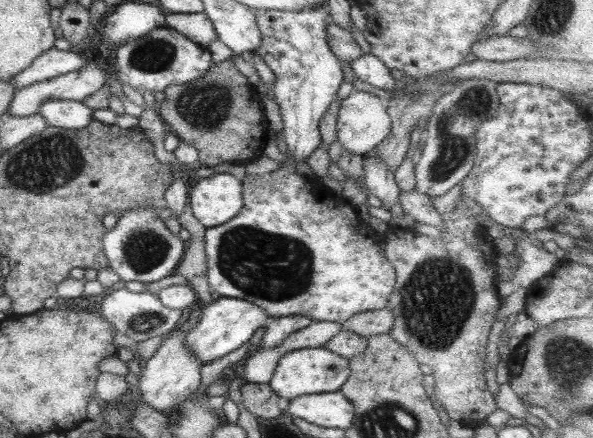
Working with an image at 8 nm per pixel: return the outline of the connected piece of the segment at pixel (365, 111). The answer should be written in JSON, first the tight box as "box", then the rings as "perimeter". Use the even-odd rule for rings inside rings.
{"box":[337,90,391,156],"perimeter":[[[352,90],[349,96],[340,103],[337,141],[341,142],[346,150],[365,156],[371,148],[376,148],[382,140],[386,139],[390,132],[391,118],[387,113],[388,105],[389,102],[380,100],[379,96]]]}

